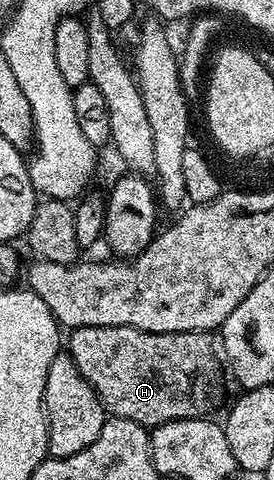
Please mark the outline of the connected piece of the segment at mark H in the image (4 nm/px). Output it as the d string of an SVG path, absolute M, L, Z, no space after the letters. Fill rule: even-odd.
M76 327L70 335L71 360L95 391L108 416L137 421L137 425L150 429L174 419L193 419L204 414L203 406L215 379L215 355L217 359L210 334L202 331L149 333L136 327Z

